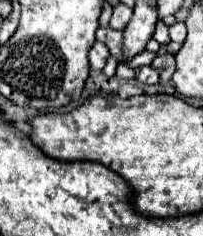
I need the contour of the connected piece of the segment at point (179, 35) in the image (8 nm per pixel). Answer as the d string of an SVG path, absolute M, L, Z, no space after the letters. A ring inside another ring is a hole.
M175 22L175 24L169 26L169 38L173 42L179 42L181 44L185 40L185 34L187 34L187 28L185 28L183 22Z

